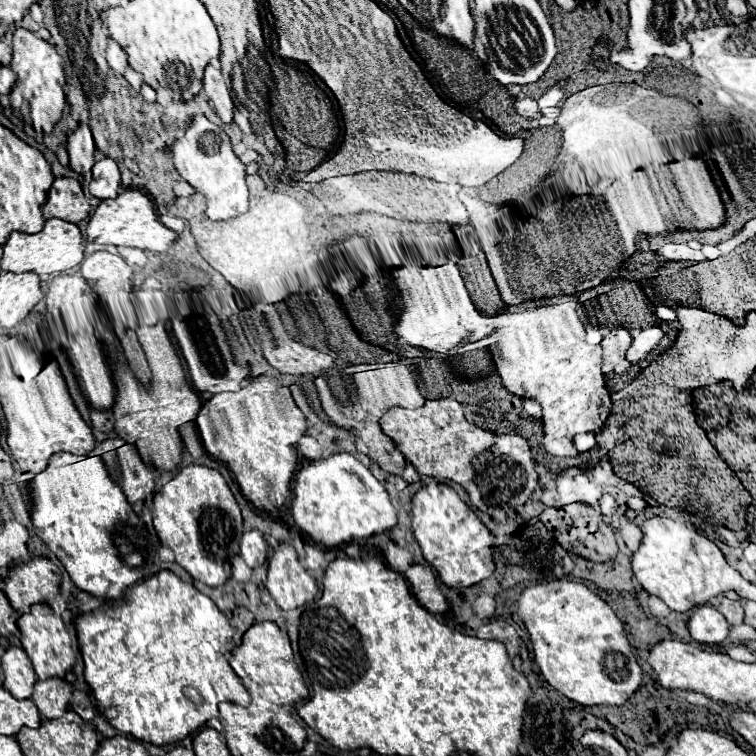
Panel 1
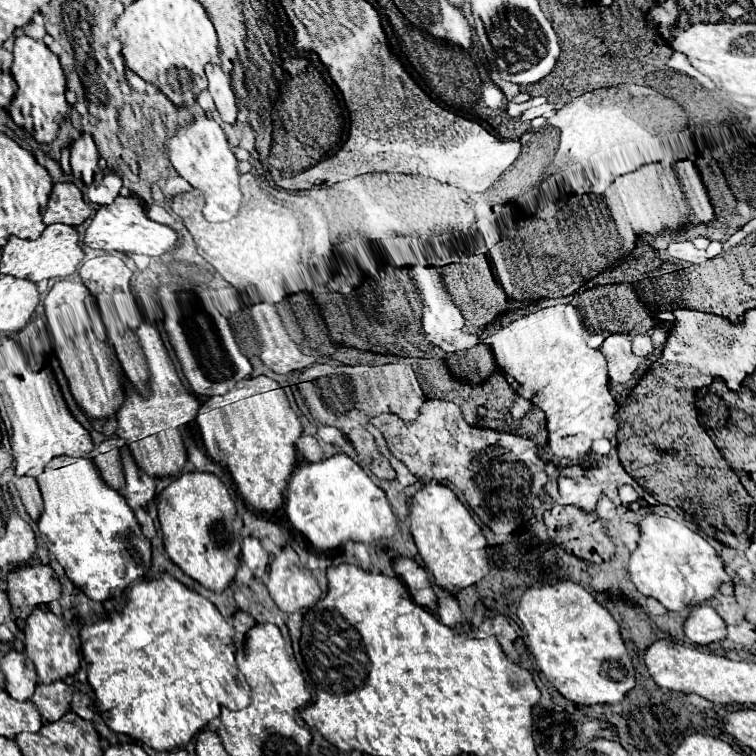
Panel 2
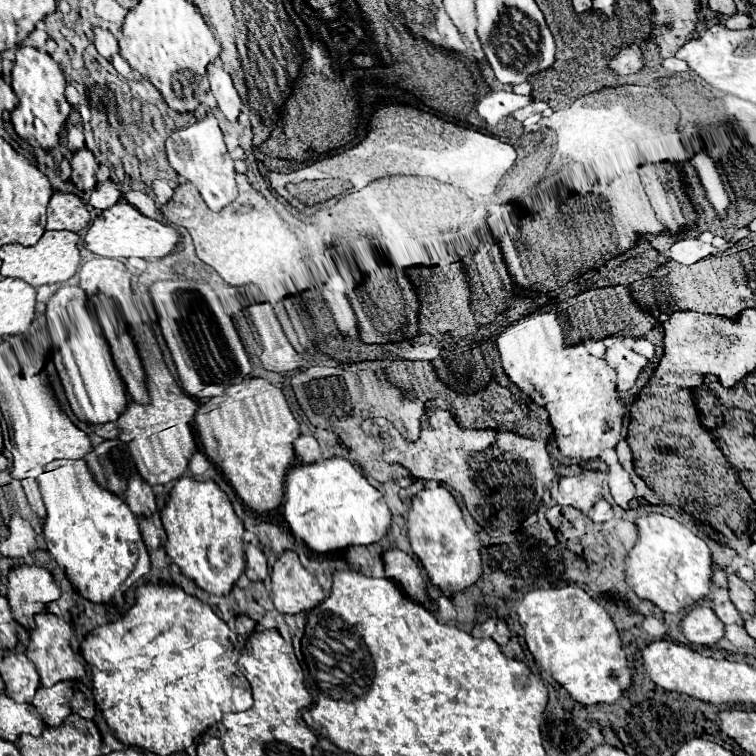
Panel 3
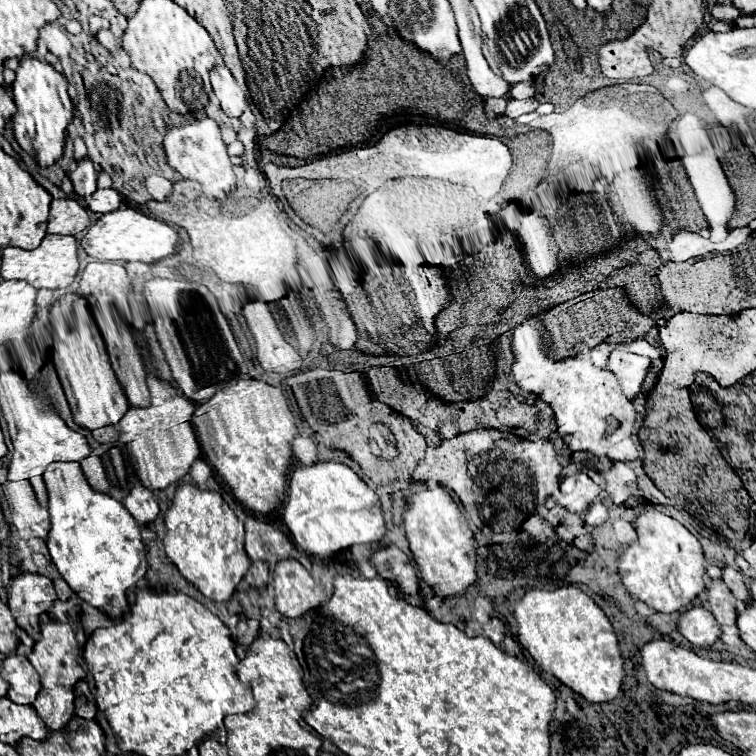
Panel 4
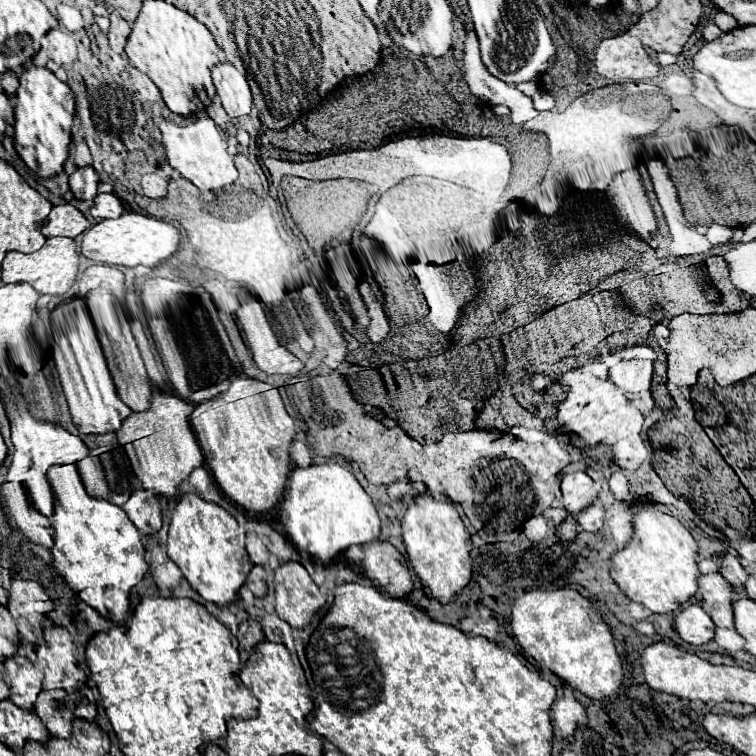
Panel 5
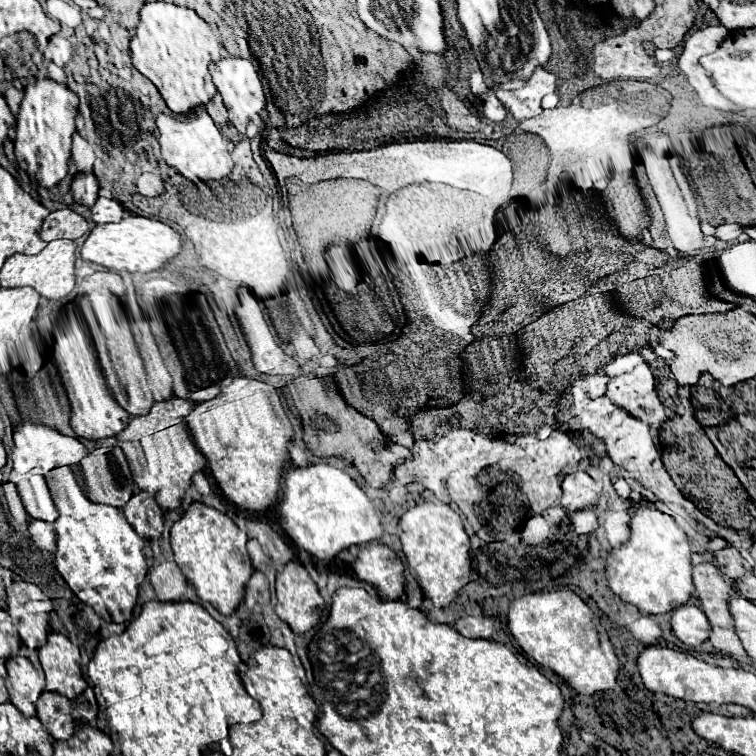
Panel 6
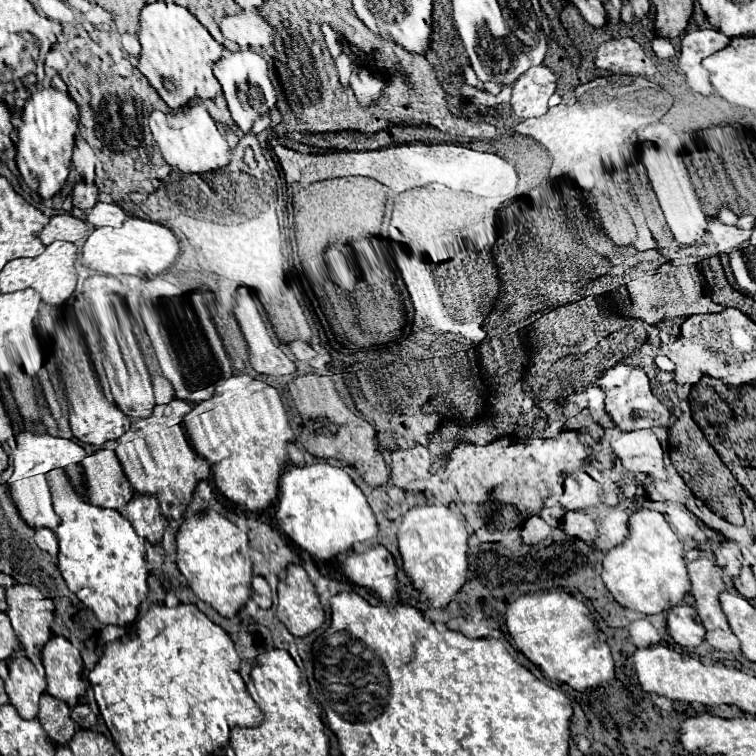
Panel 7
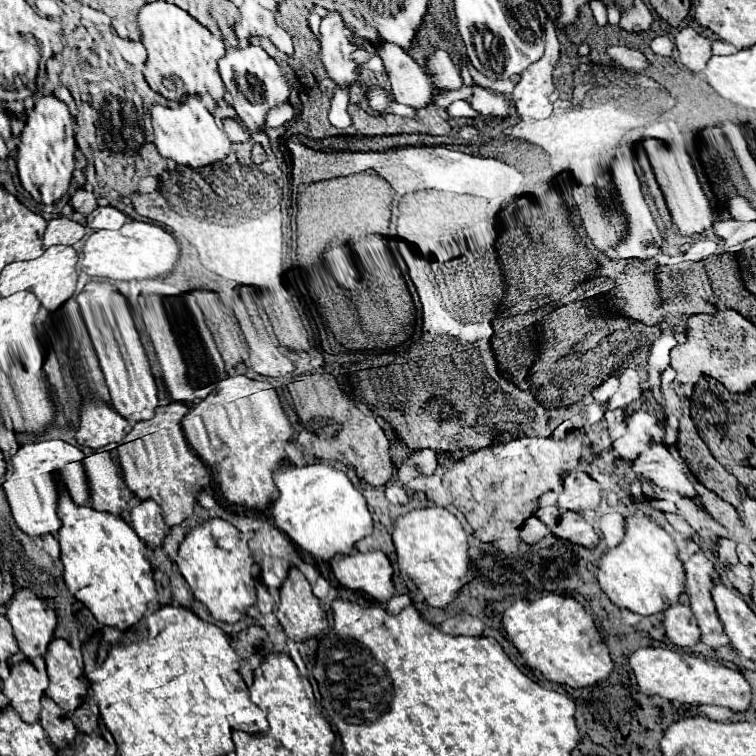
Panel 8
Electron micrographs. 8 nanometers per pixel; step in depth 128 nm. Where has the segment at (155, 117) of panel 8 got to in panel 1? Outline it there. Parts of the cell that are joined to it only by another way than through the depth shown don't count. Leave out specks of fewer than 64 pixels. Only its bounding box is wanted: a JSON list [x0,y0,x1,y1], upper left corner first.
[172,114,248,220]

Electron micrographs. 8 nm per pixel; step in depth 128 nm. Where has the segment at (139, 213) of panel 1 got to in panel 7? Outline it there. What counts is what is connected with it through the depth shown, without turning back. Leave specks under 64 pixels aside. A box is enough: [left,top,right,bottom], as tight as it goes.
[82,218,180,276]

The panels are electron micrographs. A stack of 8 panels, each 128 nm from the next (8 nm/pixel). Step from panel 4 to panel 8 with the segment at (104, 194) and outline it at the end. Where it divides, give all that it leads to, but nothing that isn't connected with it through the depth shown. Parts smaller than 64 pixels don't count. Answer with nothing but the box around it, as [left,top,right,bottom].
[86,206,128,230]

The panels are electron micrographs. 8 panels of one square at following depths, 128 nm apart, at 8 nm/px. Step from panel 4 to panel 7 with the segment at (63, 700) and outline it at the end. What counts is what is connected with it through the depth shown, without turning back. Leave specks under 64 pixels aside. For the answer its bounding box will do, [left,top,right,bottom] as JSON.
[38,694,74,746]

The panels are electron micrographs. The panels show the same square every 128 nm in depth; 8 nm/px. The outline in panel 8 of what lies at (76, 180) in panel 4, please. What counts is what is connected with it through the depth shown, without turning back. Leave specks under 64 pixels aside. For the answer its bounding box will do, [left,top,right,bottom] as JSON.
[70,188,96,214]

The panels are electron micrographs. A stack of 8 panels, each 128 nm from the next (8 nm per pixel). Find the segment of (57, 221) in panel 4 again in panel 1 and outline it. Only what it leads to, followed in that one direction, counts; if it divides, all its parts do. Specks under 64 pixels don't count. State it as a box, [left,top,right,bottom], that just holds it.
[42,178,92,224]

